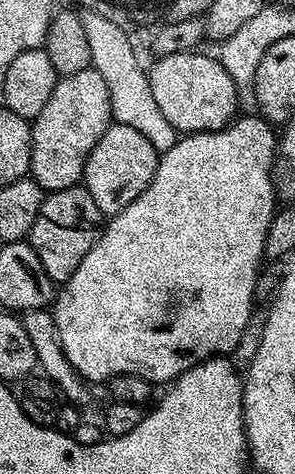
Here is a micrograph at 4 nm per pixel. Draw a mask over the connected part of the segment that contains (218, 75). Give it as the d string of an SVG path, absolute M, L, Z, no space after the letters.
M180 50L158 57L154 62L156 64L149 68L153 102L157 102L161 114L165 114L165 122L169 122L176 133L220 132L236 119L237 83L214 55L202 56L199 50Z

